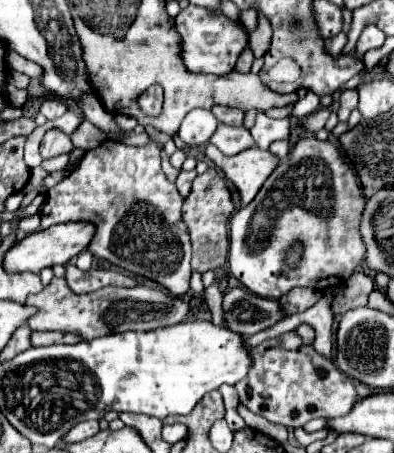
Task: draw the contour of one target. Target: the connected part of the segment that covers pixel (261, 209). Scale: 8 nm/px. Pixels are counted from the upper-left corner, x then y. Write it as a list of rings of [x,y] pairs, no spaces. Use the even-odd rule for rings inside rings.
[[[303,138],[291,148],[289,156],[277,164],[277,168],[265,180],[253,202],[233,214],[229,230],[229,270],[253,294],[273,300],[281,298],[285,292],[297,286],[325,290],[343,284],[361,264],[365,252],[365,244],[357,232],[361,210],[363,190],[357,172],[353,174],[353,166],[345,160],[339,148],[329,140],[319,142],[317,138]],[[297,238],[305,240],[305,262],[301,262],[299,268],[291,270],[285,266],[283,258],[289,244]]]

